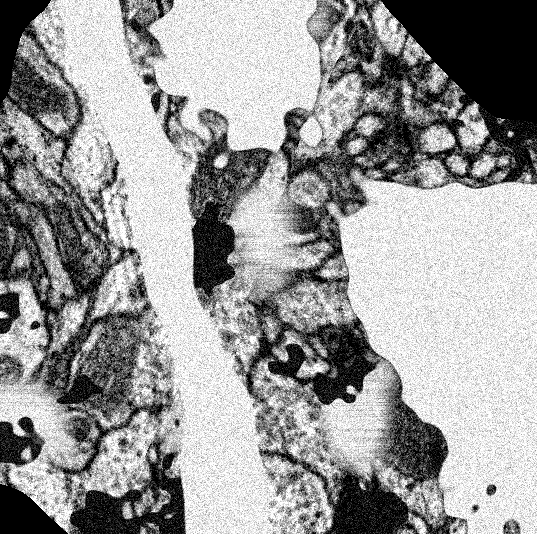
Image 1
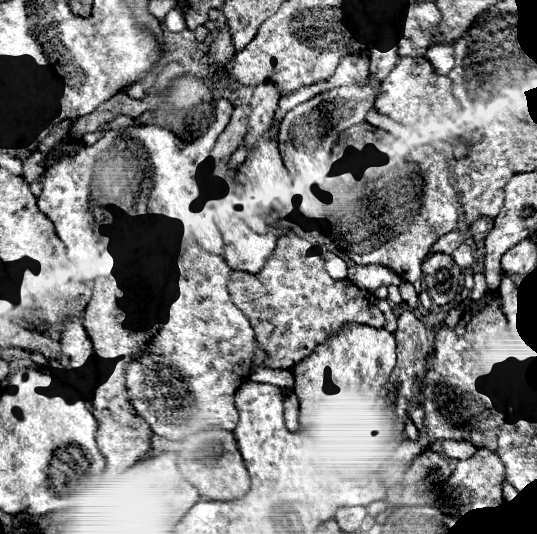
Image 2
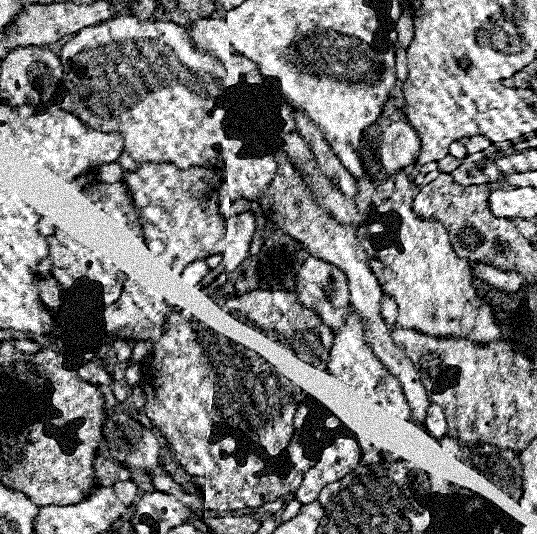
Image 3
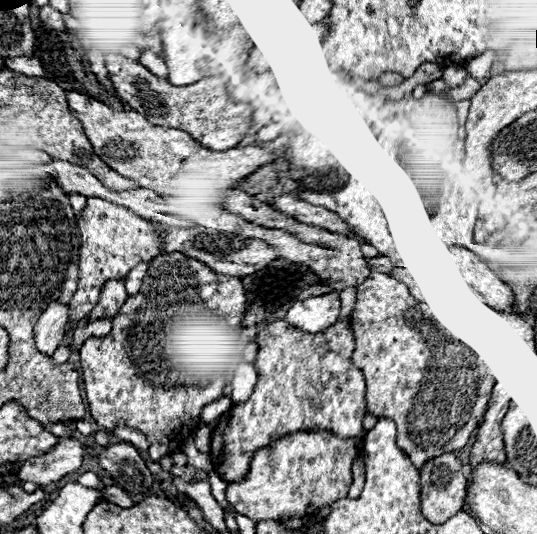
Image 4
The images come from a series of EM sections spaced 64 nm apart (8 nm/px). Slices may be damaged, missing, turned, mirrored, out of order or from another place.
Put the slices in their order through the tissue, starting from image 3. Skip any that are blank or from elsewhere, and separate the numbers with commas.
3, 4, 1, 2

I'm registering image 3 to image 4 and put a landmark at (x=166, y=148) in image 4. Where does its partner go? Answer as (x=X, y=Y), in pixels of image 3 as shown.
(x=426, y=251)

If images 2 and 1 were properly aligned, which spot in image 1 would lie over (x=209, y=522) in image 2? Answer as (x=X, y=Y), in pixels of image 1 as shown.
(x=34, y=467)

